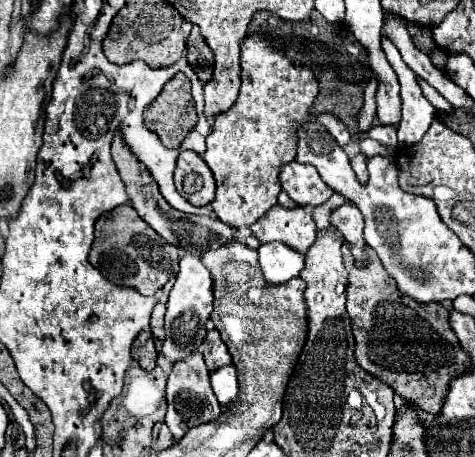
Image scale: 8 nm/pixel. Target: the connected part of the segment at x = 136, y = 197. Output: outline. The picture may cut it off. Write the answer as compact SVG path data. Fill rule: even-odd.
M115 134L113 146L111 146L111 154L113 154L113 162L115 162L117 170L119 170L119 176L121 176L123 184L125 184L125 190L127 190L131 206L167 242L171 242L173 246L177 246L181 250L195 250L197 254L201 254L205 250L217 250L217 248L225 246L227 242L235 240L235 232L237 230L227 226L227 224L223 224L217 216L183 214L183 212L173 210L171 206L167 206L167 202L161 196L161 192L159 192L155 180L151 178L151 174L147 174L147 170L143 170L143 166L139 166L139 160L127 150L127 146L123 146L121 134Z

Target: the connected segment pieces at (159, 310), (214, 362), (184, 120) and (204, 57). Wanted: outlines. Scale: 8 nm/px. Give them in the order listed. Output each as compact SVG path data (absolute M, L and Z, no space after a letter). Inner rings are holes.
M157 304L155 310L153 310L153 316L151 316L151 332L155 336L155 342L157 342L157 348L161 352L161 344L165 340L165 332L163 332L163 314L165 314L165 304Z
M209 330L207 332L207 336L205 336L203 344L201 344L201 352L205 356L205 364L207 364L209 372L231 364L231 354L227 352L227 346L221 340L217 330Z
M177 74L161 94L145 108L145 126L155 132L165 148L179 148L183 138L195 128L197 114L191 106L191 82Z
M193 26L189 38L187 38L187 62L195 70L195 74L203 80L209 82L213 76L213 56L211 48L203 42L203 36L199 32L199 26Z

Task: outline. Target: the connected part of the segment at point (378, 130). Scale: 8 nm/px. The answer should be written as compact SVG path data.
M373 126L367 132L367 136L385 146L397 146L397 128L395 126Z

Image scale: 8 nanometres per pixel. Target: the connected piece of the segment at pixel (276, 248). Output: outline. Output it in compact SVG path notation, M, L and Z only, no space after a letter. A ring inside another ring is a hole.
M283 242L261 244L257 252L263 276L267 282L273 284L281 284L299 276L299 272L305 266L305 254L289 248Z

